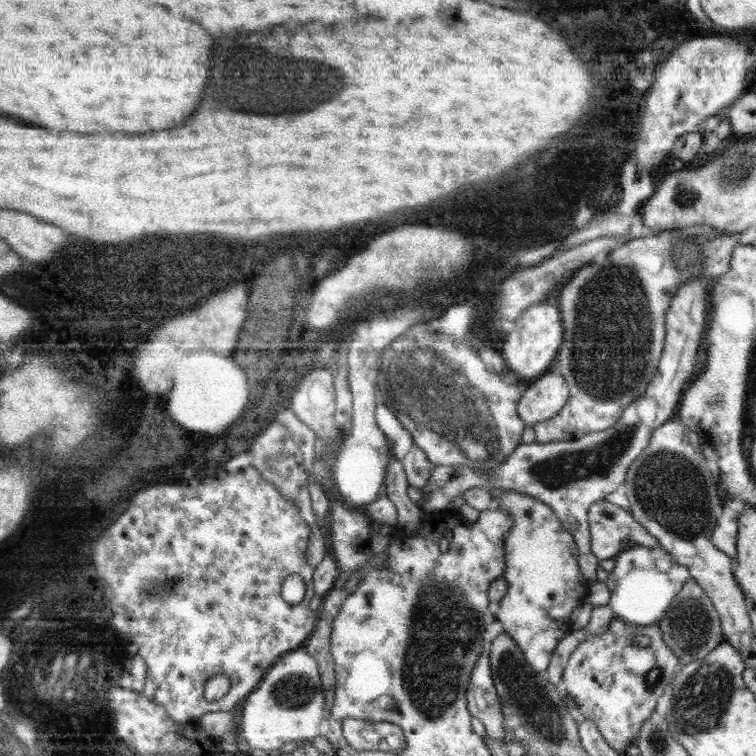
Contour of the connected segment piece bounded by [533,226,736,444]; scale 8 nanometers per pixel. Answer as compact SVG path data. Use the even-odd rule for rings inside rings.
M690 226L684 230L653 231L645 237L632 239L631 242L616 246L600 260L578 268L564 287L560 288L558 309L562 315L562 327L565 336L558 348L555 369L564 377L569 389L569 400L551 420L533 426L535 442L546 444L554 441L571 441L586 434L601 432L612 428L621 418L626 406L634 400L640 400L652 382L664 348L666 329L665 316L670 301L678 285L688 281L692 272L705 275L714 280L728 272L730 256L735 246L734 233L721 232L712 226ZM678 241L698 241L702 247L702 256L695 265L685 265L685 261L676 257L674 250Z

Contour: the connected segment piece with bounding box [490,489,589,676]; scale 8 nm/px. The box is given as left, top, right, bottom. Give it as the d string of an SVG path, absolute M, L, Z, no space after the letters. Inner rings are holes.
M490 489L490 495L496 500L497 507L510 511L515 523L510 533L507 533L504 542L506 570L502 572L502 578L508 583L508 592L499 601L498 612L495 614L496 620L502 623L504 632L520 647L532 669L545 676L552 654L556 650L556 644L559 644L560 639L572 630L570 616L574 608L586 602L585 598L589 593L578 564L578 555L580 555L578 546L573 537L562 528L558 517L550 510L550 506L546 506L544 502L528 494L510 490Z

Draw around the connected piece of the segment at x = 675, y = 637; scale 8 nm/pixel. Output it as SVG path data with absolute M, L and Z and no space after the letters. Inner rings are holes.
M688 580L682 590L670 602L670 608L657 623L662 629L662 639L678 656L680 664L686 664L706 658L718 644L725 640L721 627L721 618L716 612L710 597L698 586L694 580Z

